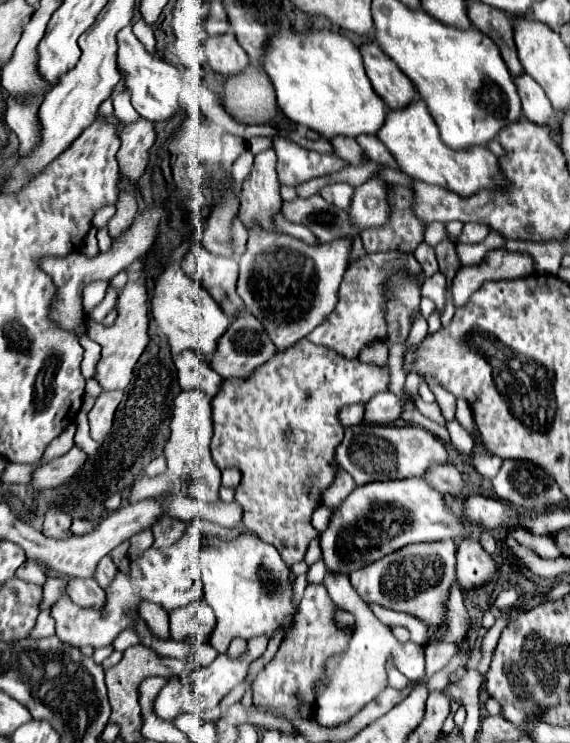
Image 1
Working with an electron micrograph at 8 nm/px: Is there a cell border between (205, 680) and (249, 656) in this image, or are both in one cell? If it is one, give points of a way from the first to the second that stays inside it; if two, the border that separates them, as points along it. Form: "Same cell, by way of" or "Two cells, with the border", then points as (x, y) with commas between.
Same cell, by way of (228, 667)

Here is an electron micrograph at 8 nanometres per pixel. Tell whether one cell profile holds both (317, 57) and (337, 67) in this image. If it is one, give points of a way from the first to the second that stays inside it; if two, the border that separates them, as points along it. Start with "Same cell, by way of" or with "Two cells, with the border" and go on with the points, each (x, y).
Same cell, by way of (327, 64)

